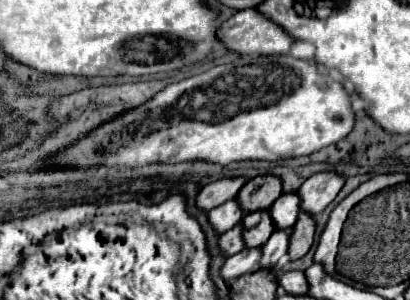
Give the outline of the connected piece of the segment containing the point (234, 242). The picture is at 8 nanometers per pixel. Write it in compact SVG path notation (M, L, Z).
M237 225L237 227L229 229L229 231L225 231L225 233L223 233L221 237L219 237L217 245L219 245L219 249L221 249L223 257L231 257L231 255L235 255L235 253L243 251L243 239L241 239L241 227Z

